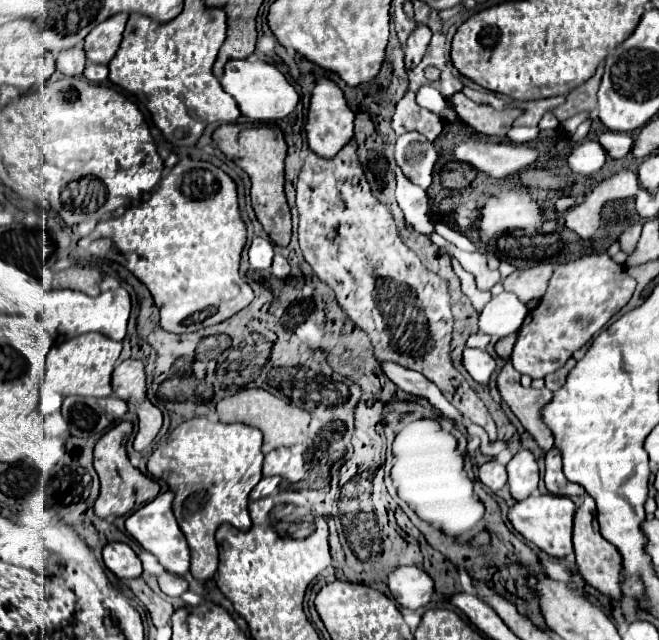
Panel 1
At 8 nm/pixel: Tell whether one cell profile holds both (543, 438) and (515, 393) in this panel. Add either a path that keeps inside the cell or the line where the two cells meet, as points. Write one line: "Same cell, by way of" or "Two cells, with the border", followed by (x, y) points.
Same cell, by way of (528, 416)

